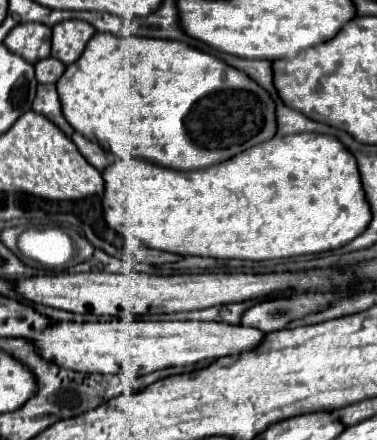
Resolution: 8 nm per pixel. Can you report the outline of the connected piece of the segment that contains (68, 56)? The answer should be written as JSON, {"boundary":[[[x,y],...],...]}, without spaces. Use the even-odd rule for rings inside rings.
{"boundary":[[[65,20],[53,26],[51,56],[63,64],[73,64],[85,50],[95,28],[83,20]]]}

